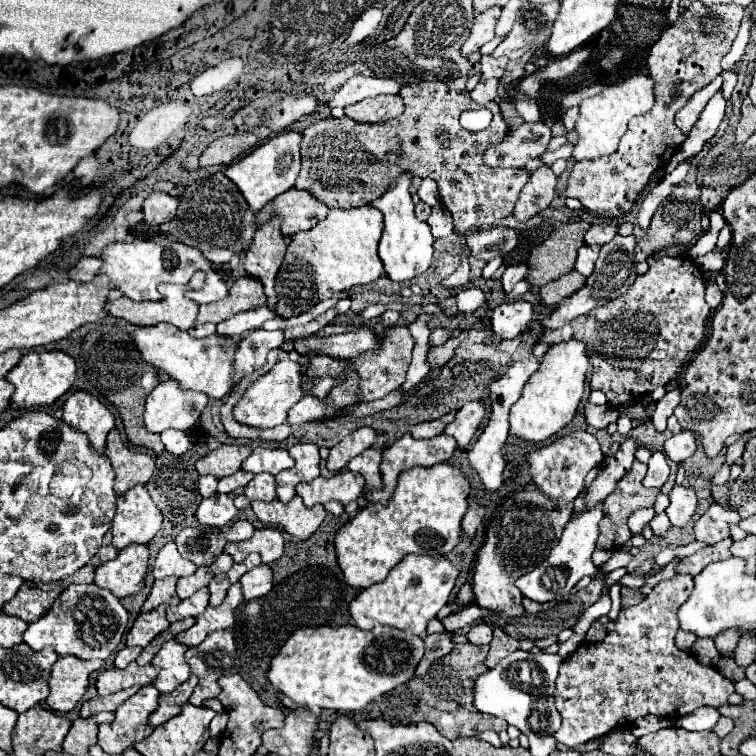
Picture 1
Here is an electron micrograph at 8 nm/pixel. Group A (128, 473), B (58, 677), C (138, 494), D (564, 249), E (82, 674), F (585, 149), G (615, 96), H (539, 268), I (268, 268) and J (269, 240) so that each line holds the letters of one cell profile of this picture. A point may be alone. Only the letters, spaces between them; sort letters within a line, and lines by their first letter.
A
B E
C
D H
F G
I J

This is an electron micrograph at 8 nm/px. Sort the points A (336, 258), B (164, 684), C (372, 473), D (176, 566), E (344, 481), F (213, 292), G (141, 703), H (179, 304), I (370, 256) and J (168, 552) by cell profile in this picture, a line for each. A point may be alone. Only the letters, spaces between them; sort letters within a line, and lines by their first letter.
A I
B
C
D J
E
F
G
H

